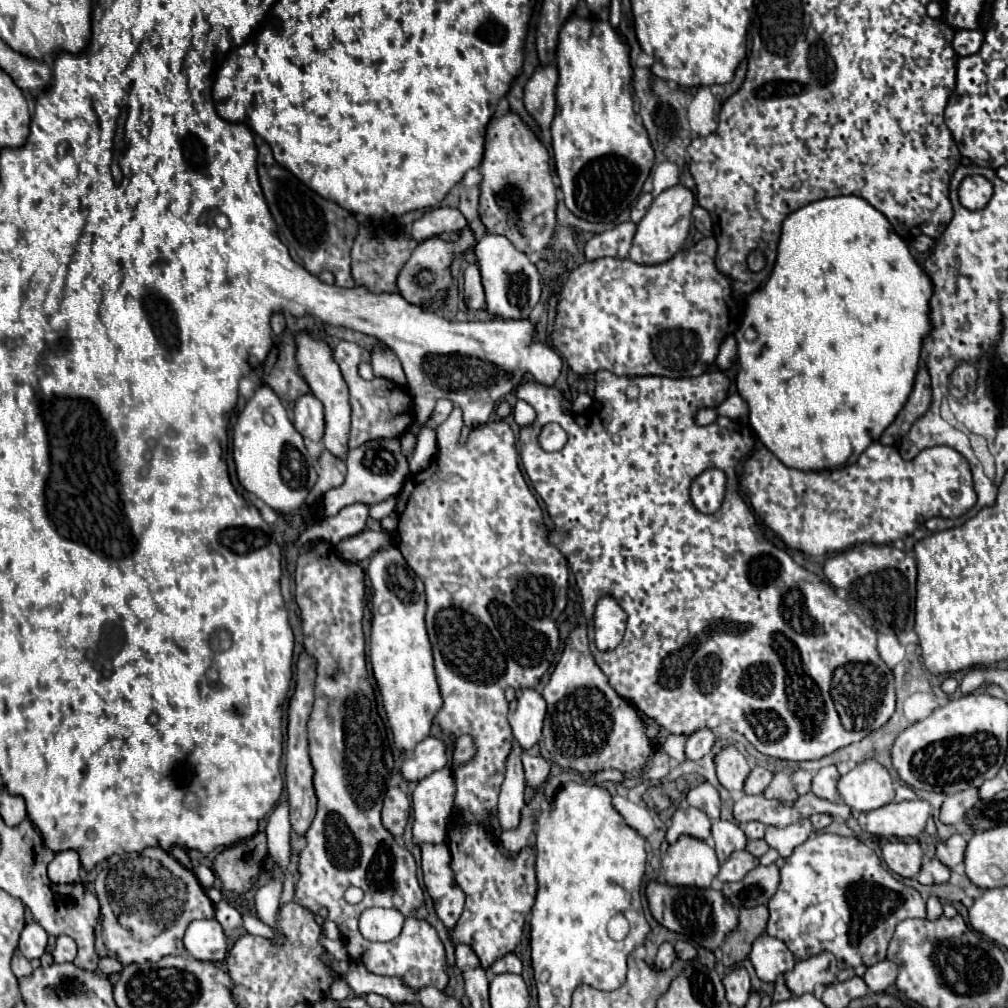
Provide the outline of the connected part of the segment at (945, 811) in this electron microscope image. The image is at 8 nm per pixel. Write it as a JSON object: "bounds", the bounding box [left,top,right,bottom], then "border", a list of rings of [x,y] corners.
{"bounds":[939,788,979,824],"border":[[[967,788],[963,792],[951,794],[945,798],[943,806],[941,806],[941,816],[939,820],[943,824],[957,824],[959,820],[965,818],[965,812],[979,800],[977,788]]]}

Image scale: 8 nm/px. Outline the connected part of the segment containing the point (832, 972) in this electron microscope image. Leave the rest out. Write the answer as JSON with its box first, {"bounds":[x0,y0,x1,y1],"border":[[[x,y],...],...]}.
{"bounds":[785,952,837,996],"border":[[[823,952],[815,958],[807,958],[795,964],[791,972],[785,974],[787,988],[793,996],[811,994],[817,984],[829,986],[837,980],[837,960],[831,952]]]}

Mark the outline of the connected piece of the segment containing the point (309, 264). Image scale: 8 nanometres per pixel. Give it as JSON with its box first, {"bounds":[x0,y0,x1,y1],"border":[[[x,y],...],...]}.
{"bounds":[257,142,359,286],"border":[[[261,142],[257,150],[259,182],[269,210],[277,222],[281,240],[287,244],[291,258],[313,276],[319,276],[319,272],[329,270],[335,274],[337,286],[353,286],[355,280],[351,276],[351,246],[359,230],[359,222],[355,220],[355,216],[351,216],[335,202],[321,198],[313,190],[309,190],[301,180],[297,180],[287,168],[279,166],[267,142]]]}

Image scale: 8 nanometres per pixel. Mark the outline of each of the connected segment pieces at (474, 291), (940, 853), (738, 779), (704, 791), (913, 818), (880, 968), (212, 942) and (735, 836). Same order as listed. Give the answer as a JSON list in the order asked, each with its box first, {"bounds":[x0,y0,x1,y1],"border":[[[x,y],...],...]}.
[{"bounds":[465,262,485,308],"border":[[[469,262],[465,270],[465,302],[469,308],[485,308],[485,294],[481,286],[481,272],[477,262]]]},{"bounds":[937,834,967,870],"border":[[[955,834],[949,840],[937,844],[937,858],[953,870],[957,864],[961,864],[965,860],[965,850],[967,850],[967,840],[963,836]]]},{"bounds":[715,746,751,792],"border":[[[725,746],[717,756],[715,756],[715,764],[717,764],[717,778],[719,782],[729,790],[729,792],[743,792],[745,780],[751,772],[749,762],[745,760],[745,756],[735,748],[735,746]]]},{"bounds":[687,782,721,820],"border":[[[703,782],[703,784],[695,786],[693,790],[689,790],[687,802],[689,802],[689,806],[703,810],[709,818],[713,818],[713,820],[719,818],[721,798],[719,798],[719,792],[709,782]]]},{"bounds":[859,800,931,838],"border":[[[925,800],[911,802],[891,802],[871,812],[859,816],[861,830],[873,836],[895,836],[895,838],[915,838],[925,830],[925,822],[931,814],[931,806]]]},{"bounds":[863,960,897,992],"border":[[[883,960],[875,966],[869,966],[863,980],[871,992],[887,992],[897,978],[897,966],[891,960]]]},{"bounds":[185,920,227,960],"border":[[[195,920],[185,932],[185,948],[197,960],[225,960],[227,938],[217,920]]]},{"bounds":[711,820,747,864],"border":[[[717,820],[711,826],[711,838],[721,864],[727,862],[727,858],[735,850],[743,850],[747,846],[747,838],[743,830],[735,822],[727,822],[727,820]]]}]

